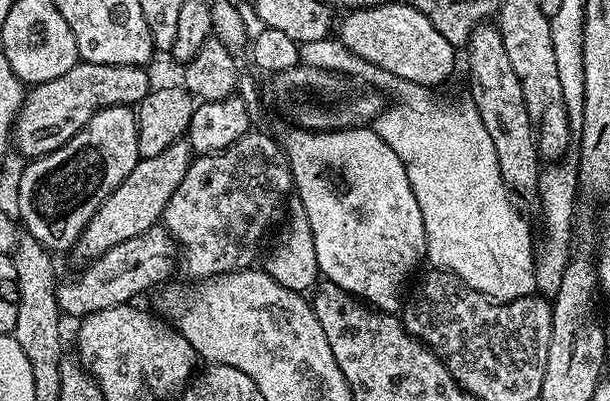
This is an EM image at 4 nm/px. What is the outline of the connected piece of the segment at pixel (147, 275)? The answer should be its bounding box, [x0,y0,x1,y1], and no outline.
[56,228,178,320]

